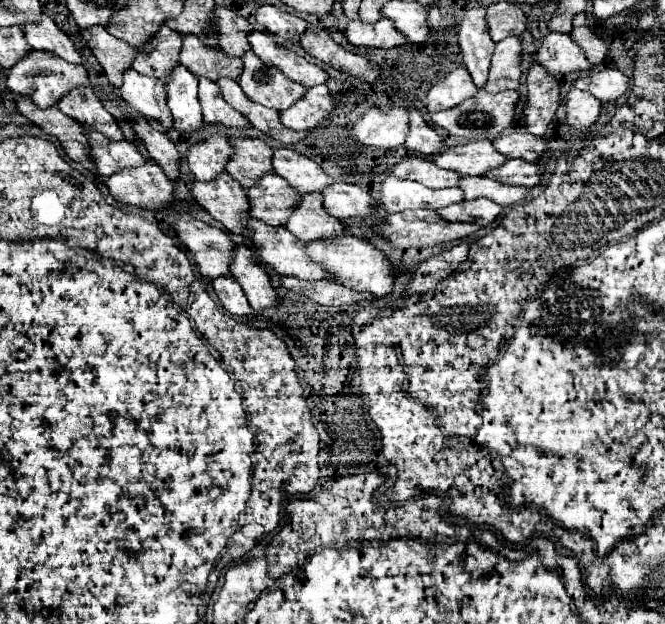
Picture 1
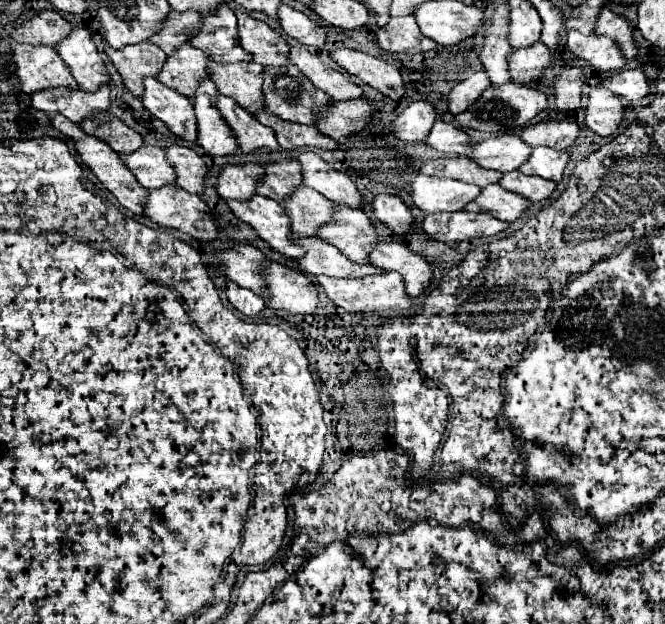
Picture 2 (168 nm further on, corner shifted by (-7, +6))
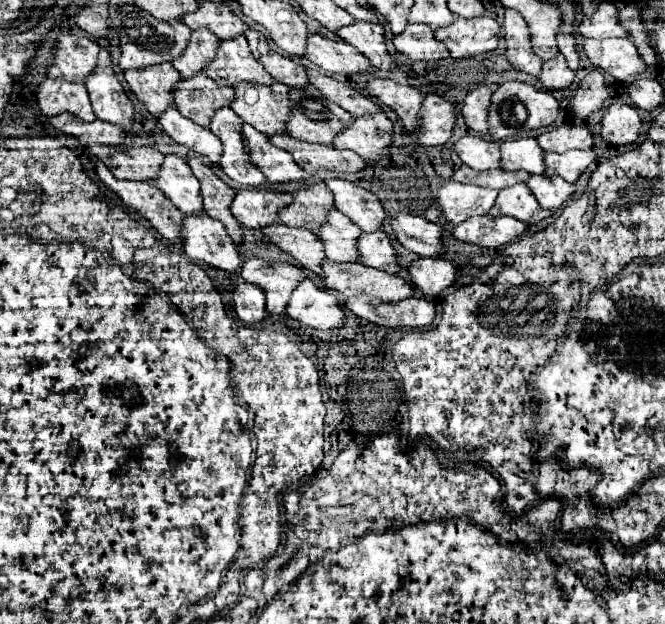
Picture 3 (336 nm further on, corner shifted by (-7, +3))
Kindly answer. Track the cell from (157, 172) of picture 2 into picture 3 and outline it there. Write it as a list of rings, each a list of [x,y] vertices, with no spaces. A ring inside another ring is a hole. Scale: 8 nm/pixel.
[[[166,156],[164,166],[160,170],[160,178],[154,180],[154,186],[158,186],[186,216],[196,216],[204,212],[200,182],[192,174],[184,158]]]

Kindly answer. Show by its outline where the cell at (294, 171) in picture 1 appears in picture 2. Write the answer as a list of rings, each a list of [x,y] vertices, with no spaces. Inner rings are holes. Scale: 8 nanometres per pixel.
[[[300,151],[298,161],[302,165],[304,185],[316,189],[318,193],[322,193],[326,199],[334,203],[360,207],[362,203],[360,193],[346,173],[336,171],[328,161],[320,159],[314,151]]]

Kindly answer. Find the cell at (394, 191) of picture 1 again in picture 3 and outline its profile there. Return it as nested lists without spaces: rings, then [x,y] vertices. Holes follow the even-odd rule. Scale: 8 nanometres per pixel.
[[[448,182],[438,190],[438,206],[442,208],[442,214],[448,218],[448,222],[456,226],[472,216],[488,214],[496,196],[498,190],[494,188]]]

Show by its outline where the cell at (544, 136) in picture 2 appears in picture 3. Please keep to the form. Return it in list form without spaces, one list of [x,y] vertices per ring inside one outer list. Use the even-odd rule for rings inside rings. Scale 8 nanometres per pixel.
[[[564,124],[538,136],[538,144],[546,152],[568,152],[568,150],[590,150],[594,146],[594,134],[582,124]]]

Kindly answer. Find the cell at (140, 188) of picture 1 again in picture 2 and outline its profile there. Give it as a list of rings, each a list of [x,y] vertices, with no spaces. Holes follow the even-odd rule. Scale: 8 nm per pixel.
[[[164,185],[160,189],[146,189],[146,207],[144,207],[144,215],[150,217],[154,223],[162,225],[162,227],[174,227],[180,229],[184,233],[188,233],[194,239],[200,241],[210,241],[216,237],[216,221],[210,215],[210,209],[206,207],[206,203],[198,197],[188,193],[186,189],[178,187],[178,185]]]

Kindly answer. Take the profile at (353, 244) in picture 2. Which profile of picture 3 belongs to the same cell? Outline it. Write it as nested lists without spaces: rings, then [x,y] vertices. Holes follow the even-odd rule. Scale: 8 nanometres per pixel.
[[[362,232],[360,240],[358,240],[358,252],[360,252],[360,262],[390,274],[398,274],[402,270],[396,250],[390,242],[390,236],[386,232],[374,232],[374,234],[366,234]]]

